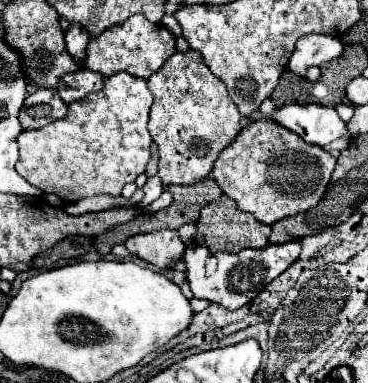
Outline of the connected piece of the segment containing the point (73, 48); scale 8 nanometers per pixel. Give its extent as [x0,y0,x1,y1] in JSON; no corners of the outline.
[66,23,88,63]

